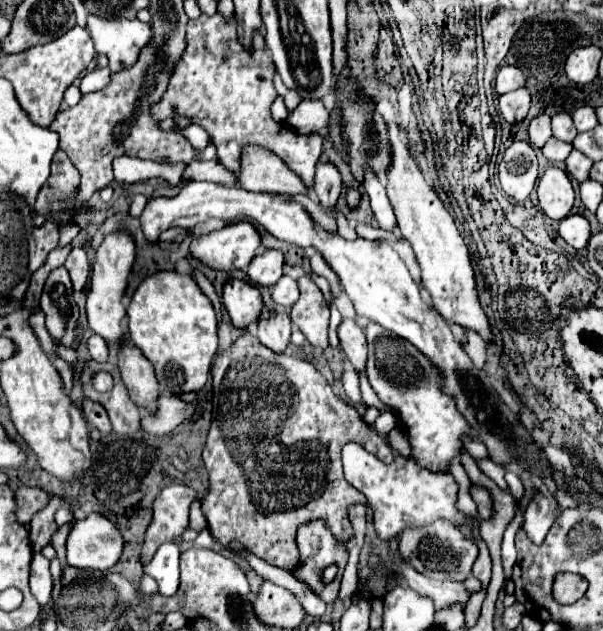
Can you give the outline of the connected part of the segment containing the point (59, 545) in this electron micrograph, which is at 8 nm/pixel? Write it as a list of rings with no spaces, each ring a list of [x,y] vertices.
[[[73,523],[61,525],[61,527],[57,529],[57,533],[53,535],[53,541],[51,541],[53,549],[57,551],[57,559],[59,559],[61,563],[65,563],[65,541],[67,541],[67,535],[69,535],[69,531],[71,531],[71,525],[73,525]]]

